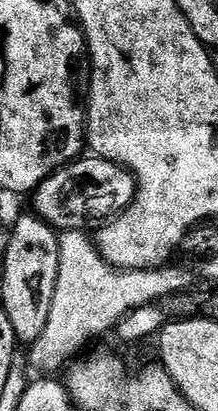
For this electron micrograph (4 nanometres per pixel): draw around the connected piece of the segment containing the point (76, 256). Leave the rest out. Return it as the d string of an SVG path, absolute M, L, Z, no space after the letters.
M66 230L58 235L57 255L59 267L56 268L55 290L52 292L51 308L48 309L47 322L36 340L30 345L29 362L33 369L43 376L53 376L61 365L66 365L65 358L76 355L81 342L101 334L105 330L112 331L126 313L134 308L150 304L163 296L176 292L192 291L197 282L202 281L201 266L196 264L166 264L161 267L146 269L119 269L110 265L99 253L92 239L86 237L84 231Z

